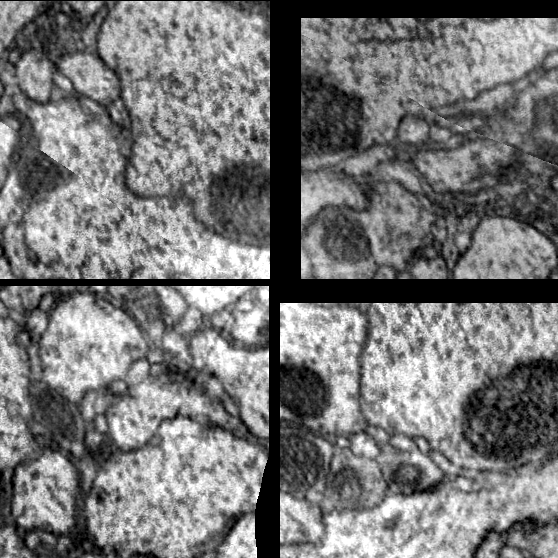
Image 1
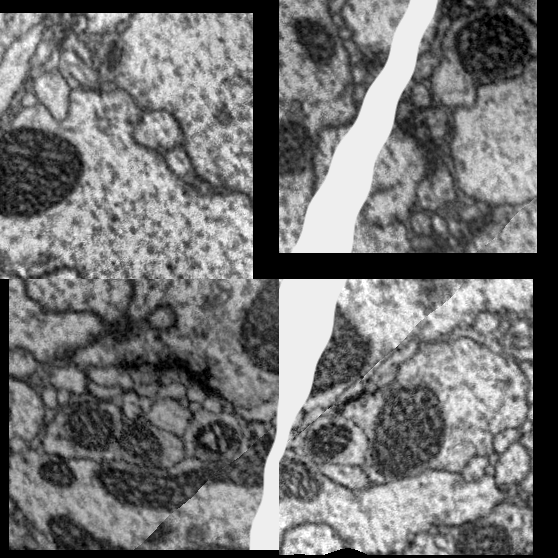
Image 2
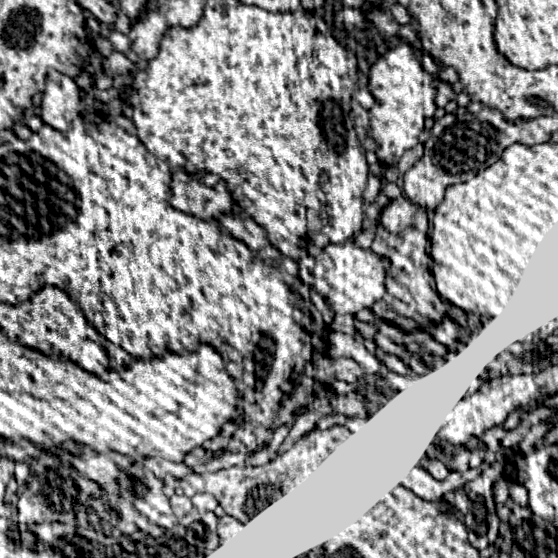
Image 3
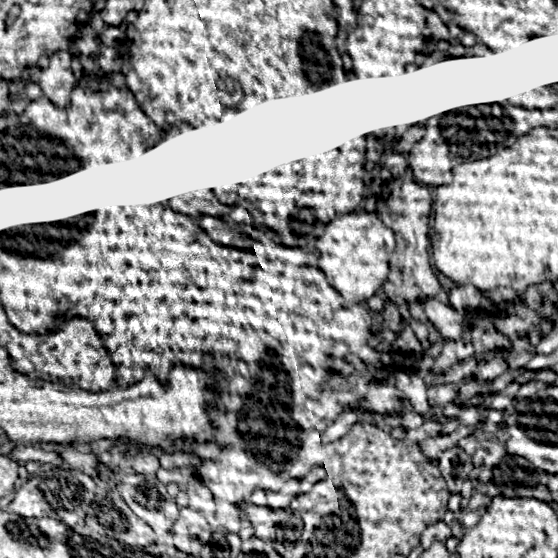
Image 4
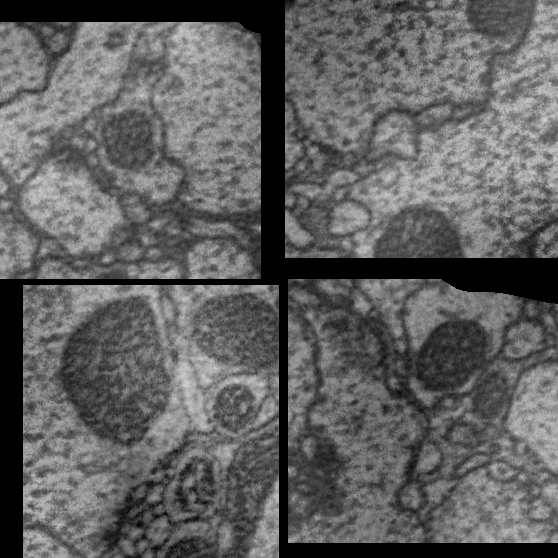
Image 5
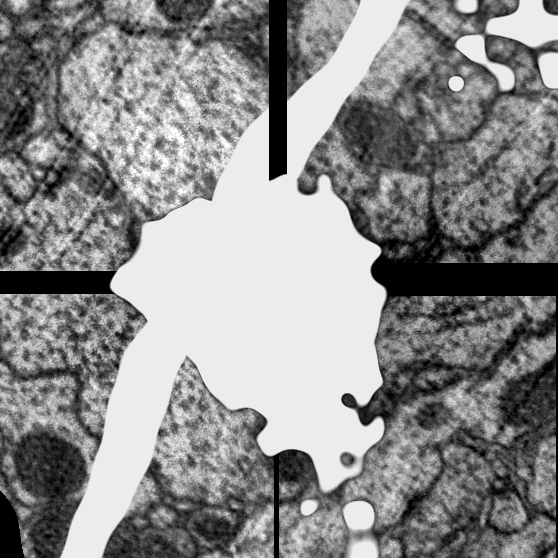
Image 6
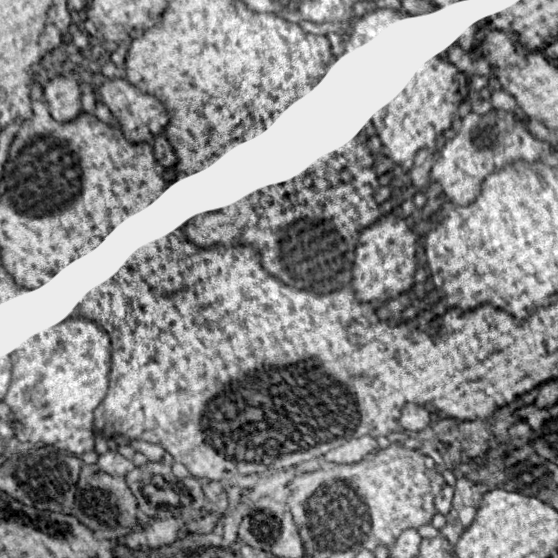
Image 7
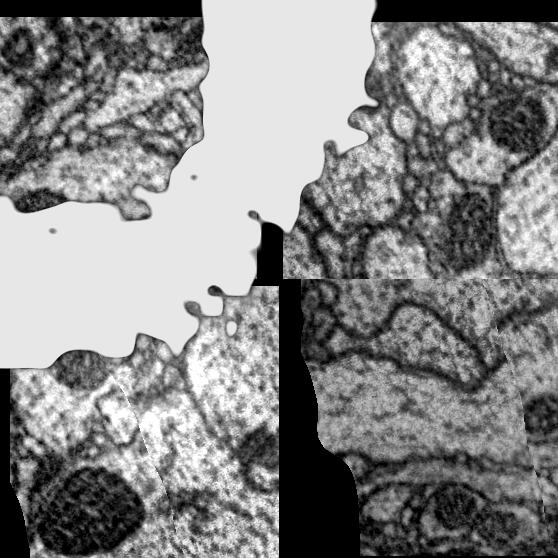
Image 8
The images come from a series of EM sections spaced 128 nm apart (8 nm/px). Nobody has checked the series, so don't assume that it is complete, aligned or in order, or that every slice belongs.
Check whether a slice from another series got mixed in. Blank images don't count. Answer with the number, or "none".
none

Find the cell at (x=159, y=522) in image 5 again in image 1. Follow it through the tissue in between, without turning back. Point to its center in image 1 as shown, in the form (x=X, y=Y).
(x=362, y=444)

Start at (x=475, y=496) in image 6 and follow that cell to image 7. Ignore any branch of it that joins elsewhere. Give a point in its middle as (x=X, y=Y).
(x=365, y=504)

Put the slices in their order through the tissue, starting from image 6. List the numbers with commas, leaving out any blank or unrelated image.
6, 1, 7, 5, 2, 4, 3, 8

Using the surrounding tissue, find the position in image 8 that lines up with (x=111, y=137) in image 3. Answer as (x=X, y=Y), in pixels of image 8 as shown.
(x=166, y=420)

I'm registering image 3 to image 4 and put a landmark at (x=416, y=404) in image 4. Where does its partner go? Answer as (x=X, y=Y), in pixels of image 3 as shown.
(x=440, y=454)

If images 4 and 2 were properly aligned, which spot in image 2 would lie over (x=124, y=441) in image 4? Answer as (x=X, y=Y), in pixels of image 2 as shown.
(x=145, y=359)

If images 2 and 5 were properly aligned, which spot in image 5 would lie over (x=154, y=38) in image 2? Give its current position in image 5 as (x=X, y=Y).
(x=319, y=102)

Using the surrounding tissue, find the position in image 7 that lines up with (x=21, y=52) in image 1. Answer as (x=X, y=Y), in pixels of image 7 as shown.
(x=51, y=81)

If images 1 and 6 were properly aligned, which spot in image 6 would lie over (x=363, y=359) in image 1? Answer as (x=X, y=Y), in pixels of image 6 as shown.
(x=92, y=412)

